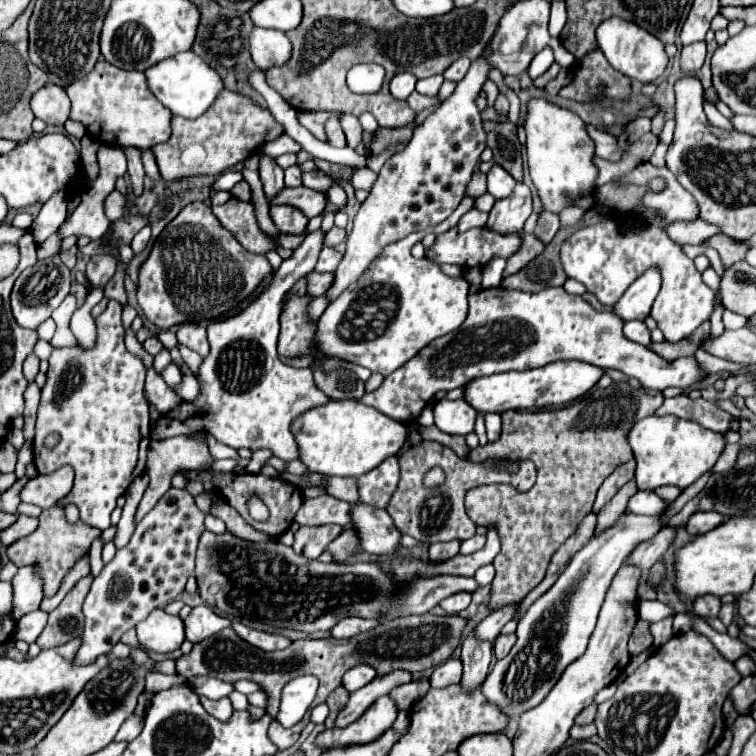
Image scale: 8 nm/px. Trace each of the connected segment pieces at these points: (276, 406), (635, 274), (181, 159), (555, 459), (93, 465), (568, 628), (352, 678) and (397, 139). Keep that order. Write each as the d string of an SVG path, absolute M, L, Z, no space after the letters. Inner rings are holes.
M322 229L308 233L294 255L274 271L268 289L248 309L232 319L218 321L208 327L210 355L204 357L196 375L202 395L194 403L182 403L168 415L162 415L152 439L166 439L204 429L228 447L246 447L250 451L268 447L284 461L298 461L298 445L290 429L292 421L312 407L326 405L332 399L314 385L310 369L290 367L278 359L280 301L300 277L314 271L318 253L324 245L324 235L326 233Z
M604 221L586 229L576 231L560 249L560 259L566 275L586 285L590 293L598 297L604 305L616 305L624 291L634 279L638 279L648 267L658 267L662 271L662 289L652 305L652 317L658 321L666 341L678 343L710 319L714 311L716 295L702 281L692 259L688 259L680 245L674 243L662 229L654 225L634 227L632 231L618 231L618 221Z
M224 89L214 105L198 119L172 117L172 137L166 143L152 147L160 175L166 183L180 181L184 177L208 175L216 177L236 163L246 161L256 149L268 141L274 141L284 133L284 127L272 117L266 107L260 107L246 95Z
M624 381L612 383L608 389L594 387L582 401L564 409L502 413L500 439L472 449L470 459L476 463L492 459L534 461L538 471L538 479L528 493L518 493L510 484L497 483L474 487L466 495L468 517L476 525L496 529L502 541L502 551L494 559L496 577L488 603L490 611L520 603L544 579L552 555L592 511L602 481L618 465L632 459L626 433L630 433L638 417L654 415L662 401L660 391L632 389ZM504 425L512 431L504 433Z
M114 299L108 301L106 311L96 319L98 325L98 343L92 351L82 347L62 347L56 349L50 357L48 381L42 389L42 401L36 421L34 437L34 463L40 475L54 473L62 465L70 465L76 473L74 489L58 501L58 507L74 503L80 509L80 519L86 525L108 529L110 513L116 507L116 499L126 493L128 485L146 470L147 451L151 442L149 403L144 396L146 369L142 361L130 355L124 347L124 329L120 323L122 305ZM52 431L60 433L60 443L54 449L44 447L44 437Z
M622 515L616 525L604 531L600 537L592 537L590 543L572 557L558 581L542 597L538 597L518 621L518 641L502 661L496 661L482 685L482 695L492 705L502 709L502 713L506 713L510 719L516 719L540 705L560 679L562 671L586 651L588 637L594 631L606 589L622 561L636 549L640 541L658 533L660 527L660 517ZM536 641L542 641L542 645L534 645Z
M362 663L362 665L354 665L352 669L346 671L346 675L344 675L344 679L342 679L342 685L352 693L352 691L364 687L366 683L370 683L374 677L376 677L374 667Z
M408 123L408 125L404 125L404 129L376 129L374 141L370 145L370 155L378 155L378 153L386 151L390 145L406 143L412 137L414 127L416 127L416 123Z

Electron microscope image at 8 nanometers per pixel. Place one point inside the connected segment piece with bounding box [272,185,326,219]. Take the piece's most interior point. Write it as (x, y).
(312, 203)

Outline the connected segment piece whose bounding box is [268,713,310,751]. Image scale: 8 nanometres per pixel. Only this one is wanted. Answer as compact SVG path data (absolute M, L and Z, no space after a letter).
M306 713L304 719L302 719L300 723L296 723L294 727L290 727L290 729L282 727L282 725L273 718L273 721L270 723L270 729L268 729L268 737L270 737L270 741L278 747L278 751L290 749L290 747L298 741L302 729L304 729L308 723L310 723L310 713Z

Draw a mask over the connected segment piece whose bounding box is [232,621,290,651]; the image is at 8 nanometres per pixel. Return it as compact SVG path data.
M238 621L232 623L232 629L250 645L262 649L262 651L278 651L278 649L286 649L290 645L290 639L286 639L284 635L276 635L276 633L264 633L264 631L256 631L250 629Z

